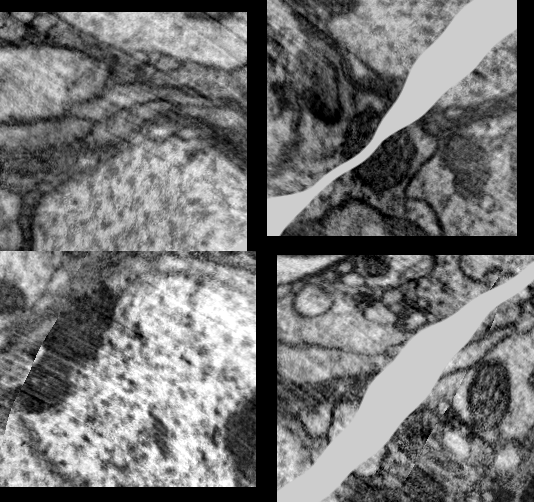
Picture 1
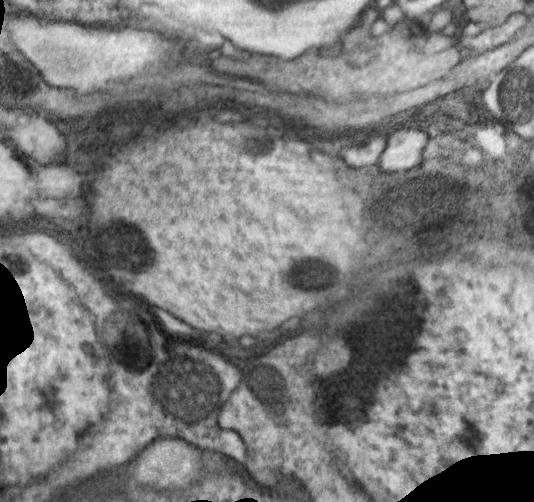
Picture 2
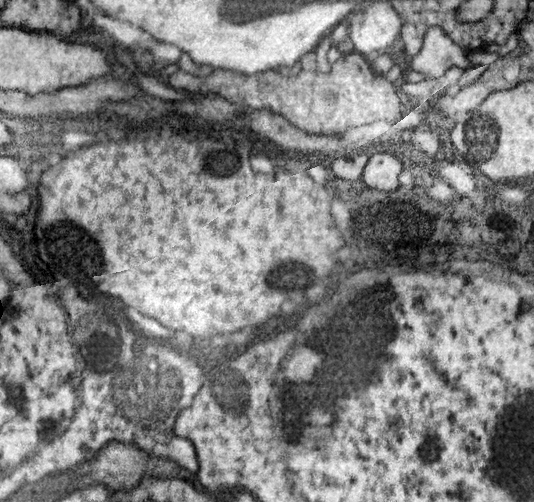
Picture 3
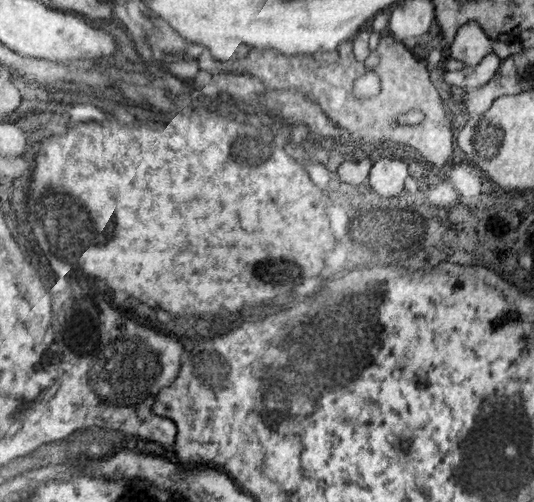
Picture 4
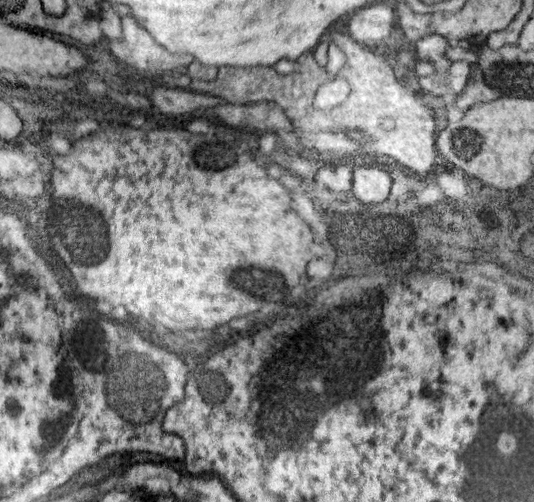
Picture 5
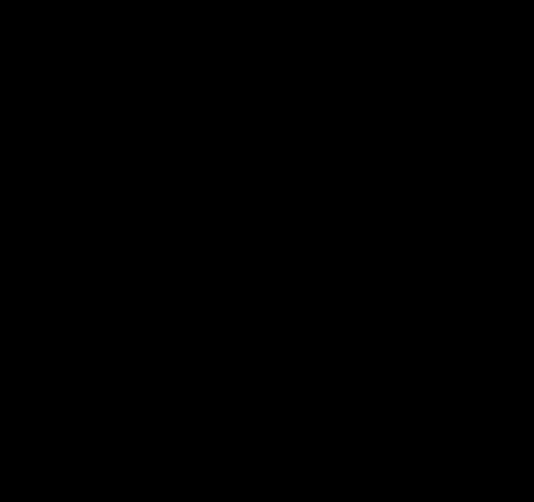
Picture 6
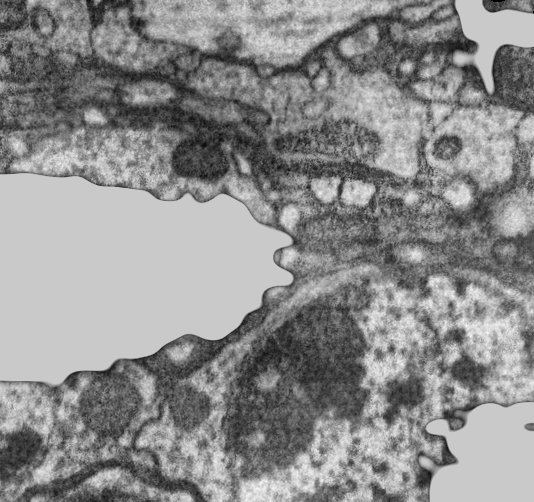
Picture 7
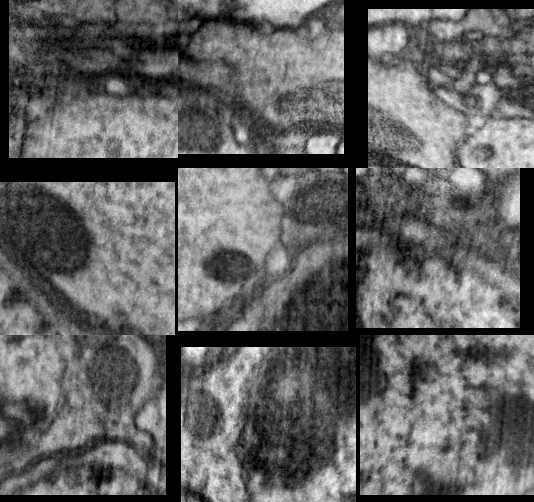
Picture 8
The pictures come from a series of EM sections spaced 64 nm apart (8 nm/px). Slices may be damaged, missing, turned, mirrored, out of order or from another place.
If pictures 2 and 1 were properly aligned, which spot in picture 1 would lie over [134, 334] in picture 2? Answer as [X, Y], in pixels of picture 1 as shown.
[322, 78]

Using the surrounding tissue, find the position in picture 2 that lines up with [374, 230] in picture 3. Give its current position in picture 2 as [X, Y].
[392, 218]

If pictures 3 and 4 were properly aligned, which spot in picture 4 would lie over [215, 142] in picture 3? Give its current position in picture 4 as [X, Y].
[249, 130]

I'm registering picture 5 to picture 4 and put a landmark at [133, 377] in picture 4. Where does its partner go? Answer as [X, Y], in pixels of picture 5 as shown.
[145, 395]

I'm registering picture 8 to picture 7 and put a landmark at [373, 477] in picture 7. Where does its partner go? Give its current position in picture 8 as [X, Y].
[399, 453]

